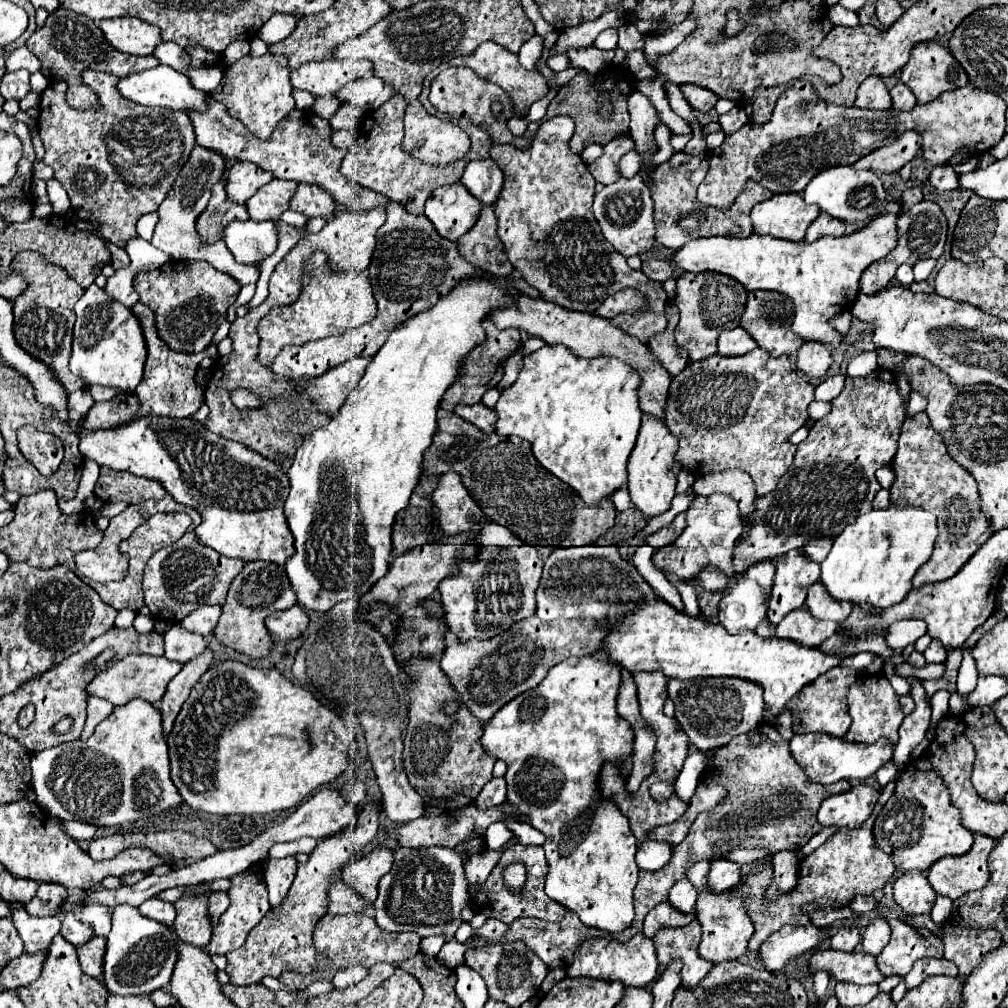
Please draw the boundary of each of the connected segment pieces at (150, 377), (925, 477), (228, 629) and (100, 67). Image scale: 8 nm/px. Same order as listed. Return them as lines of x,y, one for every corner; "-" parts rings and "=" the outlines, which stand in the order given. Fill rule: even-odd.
136,303
132,307
132,313
140,319
142,329
144,329
144,337
146,337
146,345
148,345
148,359
144,365
144,379
140,381
140,385
136,387
134,395
138,397
140,409
138,409
138,417
140,415
164,415
164,417
190,417
194,415
202,405
204,405
204,389
198,387
194,383
194,375
198,365
202,363
202,359
212,357
218,358
218,350
212,343
200,353
178,353
172,351
166,343
160,341
158,331
156,331
156,317
154,311
150,307
146,307
144,303
=
924,411
914,417
908,415
904,419
892,469
896,473
896,481
890,489
890,503
898,507
920,507
932,511
938,517
940,535
934,555
916,573
912,585
922,587
926,583
950,579
978,551
978,547
994,535
994,531
990,529
990,519
980,509
978,485
974,477
948,455
942,437
932,429
=
266,561
246,563
244,569
234,577
234,581
228,589
228,597
226,597
226,603
222,605
220,621
214,627
212,635
224,647
230,647
252,659
268,657
270,649
272,649
272,637
264,625
264,619
270,613
290,609
292,605
296,605
296,593
292,591
292,585
288,581
284,567
266,563
=
58,9
56,13
48,15
46,25
42,29
36,29
36,33
26,41
26,47
40,59
42,63
42,73
54,77
56,81
76,81
82,71
94,69
94,71
104,71
112,73
116,77
128,75
128,73
138,73
144,69
152,69
158,65
158,59
154,55
148,57
134,57
128,53
116,51
102,35
100,27
88,19
86,15
74,13
70,9

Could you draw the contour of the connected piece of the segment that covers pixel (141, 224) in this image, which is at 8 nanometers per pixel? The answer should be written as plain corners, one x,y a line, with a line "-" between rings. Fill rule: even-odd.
148,213
148,215
140,217
140,221
138,221
138,235
140,235
142,239
150,241
156,223
158,223
158,215
156,215
156,213

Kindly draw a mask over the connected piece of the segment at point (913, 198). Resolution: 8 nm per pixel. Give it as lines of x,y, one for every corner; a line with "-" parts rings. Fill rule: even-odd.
910,187
910,189
906,189
904,191
904,195
902,195
902,205
904,205
904,211
906,209
910,209
912,205
916,205
918,201
922,201
922,187

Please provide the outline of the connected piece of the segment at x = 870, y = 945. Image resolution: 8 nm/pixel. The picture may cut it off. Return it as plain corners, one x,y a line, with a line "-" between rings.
876,917
864,931
862,937
862,949
870,955
878,955
890,941
890,925
886,923
886,919

